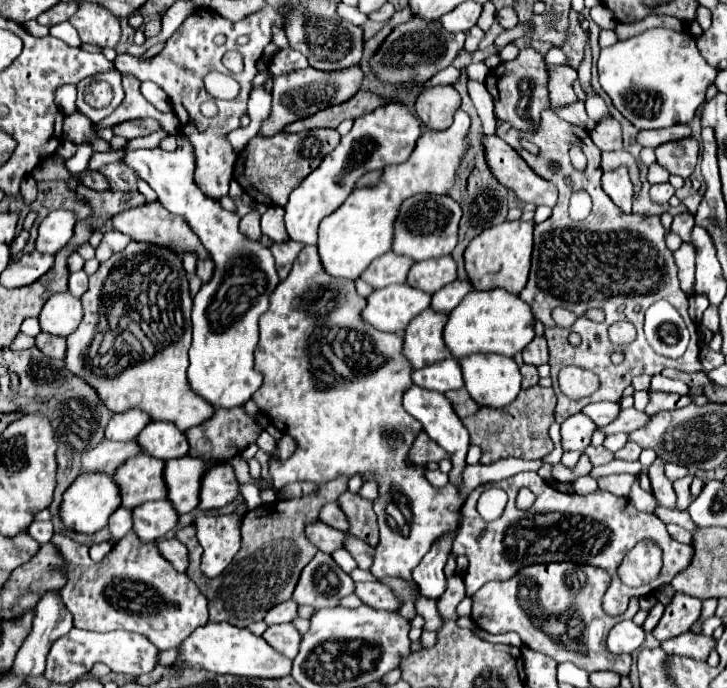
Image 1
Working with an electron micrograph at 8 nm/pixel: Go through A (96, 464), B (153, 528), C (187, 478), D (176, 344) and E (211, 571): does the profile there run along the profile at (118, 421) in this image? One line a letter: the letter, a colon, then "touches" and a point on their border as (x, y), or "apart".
A: touches (119, 440)
B: apart
C: apart
D: touches (136, 407)
E: apart

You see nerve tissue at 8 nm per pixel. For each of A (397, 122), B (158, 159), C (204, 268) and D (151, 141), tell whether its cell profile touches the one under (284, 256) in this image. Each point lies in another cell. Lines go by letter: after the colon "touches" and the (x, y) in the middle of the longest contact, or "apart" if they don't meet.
A: touches (296, 241)
B: touches (275, 263)
C: apart
D: apart

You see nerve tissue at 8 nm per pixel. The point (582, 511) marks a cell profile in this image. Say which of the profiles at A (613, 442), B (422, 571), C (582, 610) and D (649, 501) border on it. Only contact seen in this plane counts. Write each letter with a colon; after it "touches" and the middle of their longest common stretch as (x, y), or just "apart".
A: apart
B: touches (452, 540)
C: touches (576, 563)
D: touches (638, 509)

